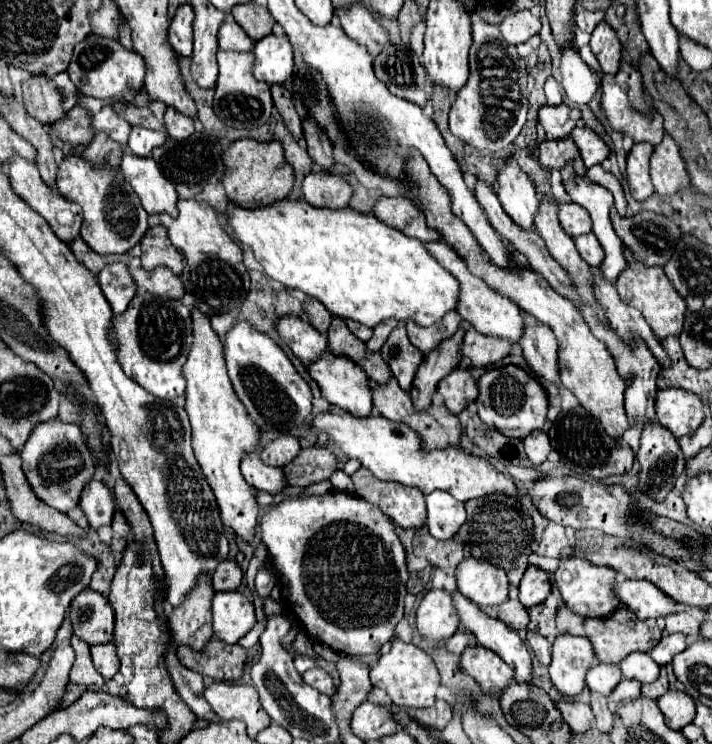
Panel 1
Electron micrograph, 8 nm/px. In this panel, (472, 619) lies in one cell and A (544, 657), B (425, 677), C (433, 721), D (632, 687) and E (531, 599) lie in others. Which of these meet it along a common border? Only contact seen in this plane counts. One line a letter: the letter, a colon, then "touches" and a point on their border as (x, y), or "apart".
A: touches (529, 649)
B: apart
C: apart
D: apart
E: apart

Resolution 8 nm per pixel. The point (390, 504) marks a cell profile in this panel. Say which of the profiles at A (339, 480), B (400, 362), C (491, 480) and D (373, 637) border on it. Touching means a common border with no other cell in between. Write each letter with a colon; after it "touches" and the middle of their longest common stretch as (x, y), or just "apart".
A: touches (353, 484)
B: apart
C: touches (392, 480)
D: touches (378, 507)

